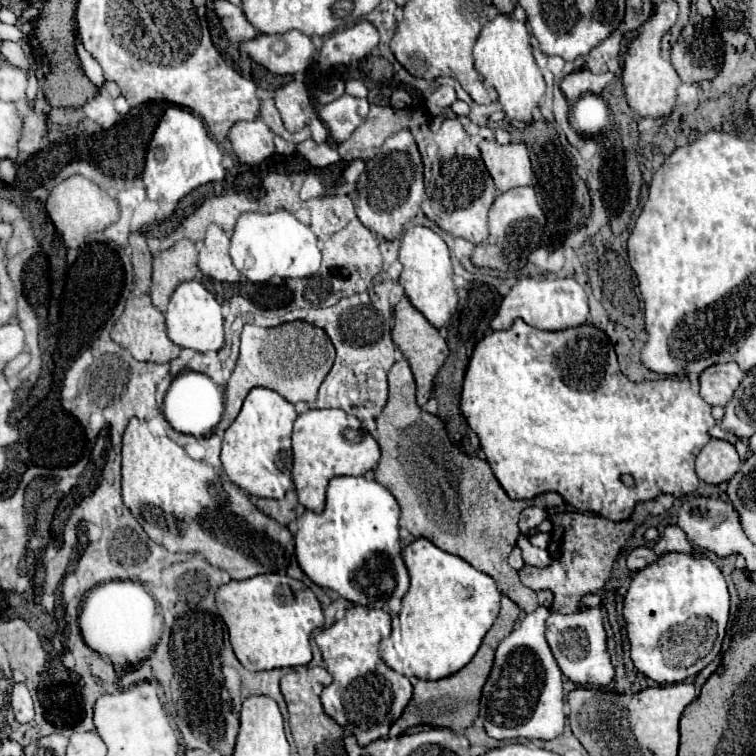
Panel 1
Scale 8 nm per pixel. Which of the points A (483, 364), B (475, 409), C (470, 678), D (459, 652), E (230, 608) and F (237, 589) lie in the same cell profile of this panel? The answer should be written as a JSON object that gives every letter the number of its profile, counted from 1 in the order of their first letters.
{"A":1,"B":1,"C":2,"D":3,"E":4,"F":4}

